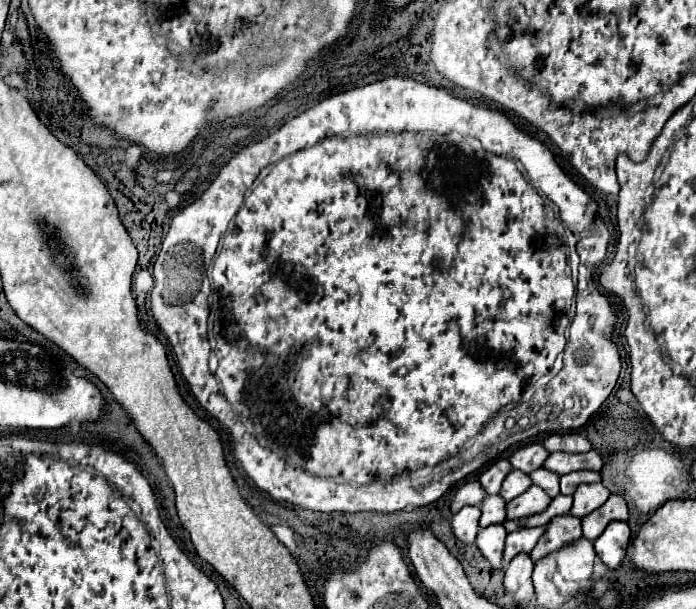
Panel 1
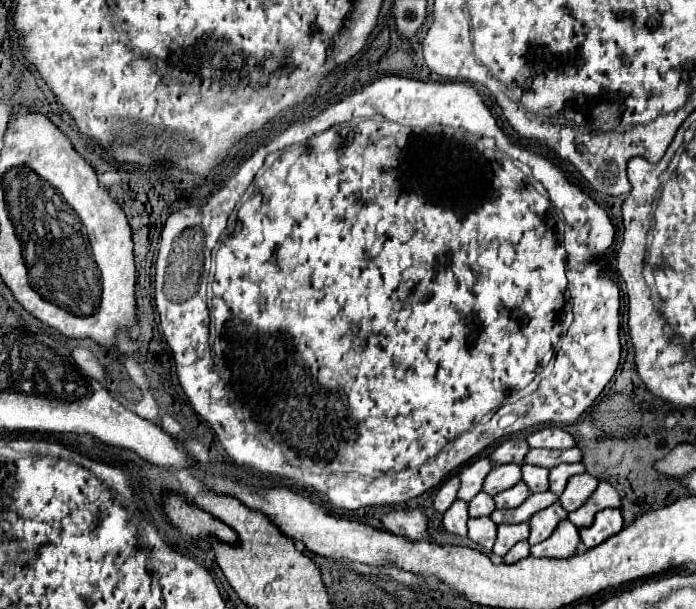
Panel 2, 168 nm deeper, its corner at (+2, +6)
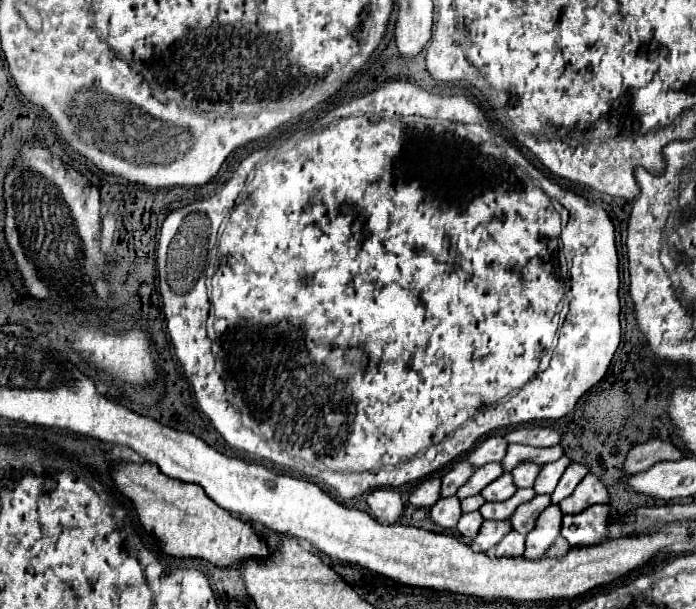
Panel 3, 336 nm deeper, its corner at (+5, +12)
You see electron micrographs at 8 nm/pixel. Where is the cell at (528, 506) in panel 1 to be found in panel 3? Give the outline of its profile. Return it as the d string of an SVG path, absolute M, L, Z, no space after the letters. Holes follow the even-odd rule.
M506 472L504 476L496 478L492 484L488 484L482 490L482 496L486 498L486 502L504 502L508 500L512 494L516 492L516 486L512 484L512 474Z

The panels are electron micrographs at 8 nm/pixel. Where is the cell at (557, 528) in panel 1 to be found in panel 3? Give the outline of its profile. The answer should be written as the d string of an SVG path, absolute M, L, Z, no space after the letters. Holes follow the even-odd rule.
M548 494L534 496L534 500L530 500L526 504L520 504L520 508L516 508L514 516L510 518L512 528L518 530L522 536L526 536L536 526L536 518L540 516L540 512L548 506L550 506L550 496Z

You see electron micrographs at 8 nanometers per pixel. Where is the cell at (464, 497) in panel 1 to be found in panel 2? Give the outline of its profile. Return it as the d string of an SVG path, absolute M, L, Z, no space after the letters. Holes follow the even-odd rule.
M451 476L451 478L437 490L437 494L435 494L435 498L433 498L433 508L443 514L443 512L455 502L457 490L459 490L459 478L457 478L457 476Z

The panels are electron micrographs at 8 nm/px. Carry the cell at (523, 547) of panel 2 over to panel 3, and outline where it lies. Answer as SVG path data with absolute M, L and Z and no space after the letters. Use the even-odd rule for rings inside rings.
M512 530L508 536L504 536L496 546L496 556L522 556L524 554L524 536L516 530Z

